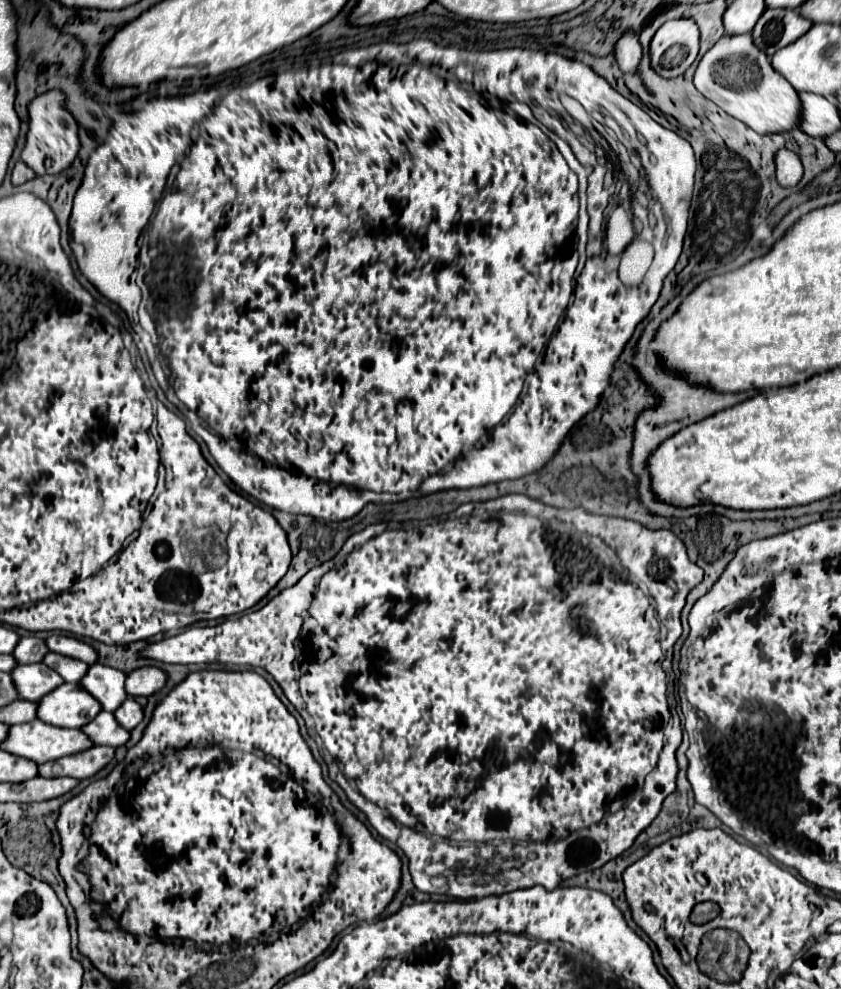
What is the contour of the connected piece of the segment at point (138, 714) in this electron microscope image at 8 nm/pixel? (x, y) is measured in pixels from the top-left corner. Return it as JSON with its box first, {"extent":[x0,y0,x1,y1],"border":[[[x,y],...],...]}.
{"extent":[113,699,143,731],"border":[[[125,699],[125,703],[121,703],[121,705],[113,711],[113,715],[115,715],[115,721],[117,721],[121,727],[125,727],[127,731],[131,731],[131,729],[143,719],[143,709],[141,709],[141,705],[139,705],[137,701]]]}

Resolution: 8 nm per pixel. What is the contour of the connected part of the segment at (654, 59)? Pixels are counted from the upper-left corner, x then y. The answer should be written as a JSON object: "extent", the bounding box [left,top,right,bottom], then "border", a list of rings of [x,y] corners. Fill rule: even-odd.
{"extent":[649,19,699,79],"border":[[[691,19],[667,21],[665,25],[661,25],[657,29],[657,33],[651,39],[651,45],[649,45],[651,67],[661,77],[667,77],[667,79],[669,77],[679,77],[695,61],[697,51],[699,51],[699,29],[697,29],[697,25]],[[671,45],[685,45],[687,47],[687,59],[679,67],[675,67],[675,69],[663,69],[659,65],[659,59],[665,53],[665,49],[669,49]]]}

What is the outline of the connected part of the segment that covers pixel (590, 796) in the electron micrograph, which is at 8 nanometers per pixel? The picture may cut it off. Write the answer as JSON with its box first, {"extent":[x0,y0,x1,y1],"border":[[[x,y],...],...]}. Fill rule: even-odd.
{"extent":[139,495,703,899],"border":[[[503,495],[491,501],[465,503],[439,519],[407,523],[389,521],[387,525],[377,523],[369,525],[367,531],[381,533],[365,539],[365,543],[365,533],[355,533],[333,559],[311,569],[299,583],[283,589],[263,609],[231,617],[217,627],[187,629],[181,635],[147,645],[139,657],[159,663],[229,663],[263,667],[281,685],[285,696],[297,710],[305,701],[309,715],[315,719],[317,735],[337,761],[339,773],[331,773],[331,777],[345,789],[351,803],[367,815],[375,831],[403,849],[409,857],[413,883],[423,893],[443,893],[455,899],[481,899],[533,885],[543,885],[551,891],[561,881],[585,871],[595,871],[629,849],[635,837],[657,817],[663,799],[675,791],[675,777],[679,771],[676,751],[682,742],[682,727],[676,712],[674,682],[668,684],[669,713],[665,695],[667,677],[663,669],[672,674],[673,643],[681,637],[681,609],[687,593],[703,579],[703,569],[689,561],[683,541],[667,529],[651,531],[643,525],[631,523],[629,519],[587,515],[581,507],[555,509],[525,495]],[[501,511],[531,511],[531,515],[521,513],[515,517],[505,515],[503,519],[495,517],[495,513]],[[651,771],[653,781],[645,781]],[[435,835],[457,841],[493,843],[499,853],[499,865],[495,861],[485,861],[485,873],[459,873],[459,879],[467,883],[453,883],[437,889],[429,883],[429,875],[425,873],[435,845]]]}

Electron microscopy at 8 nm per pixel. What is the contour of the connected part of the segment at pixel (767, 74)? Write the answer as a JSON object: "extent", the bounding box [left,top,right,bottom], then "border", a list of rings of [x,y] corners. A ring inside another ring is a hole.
{"extent":[693,59,799,135],"border":[[[701,59],[693,85],[703,97],[759,135],[791,131],[799,117],[797,91],[771,67],[769,59]]]}

